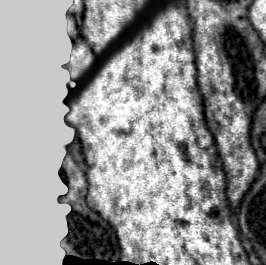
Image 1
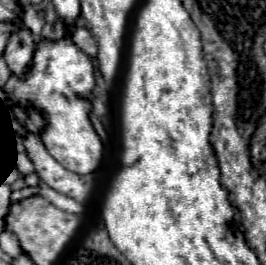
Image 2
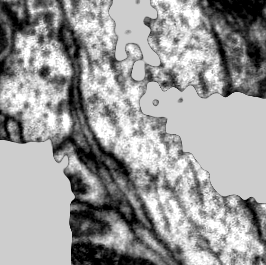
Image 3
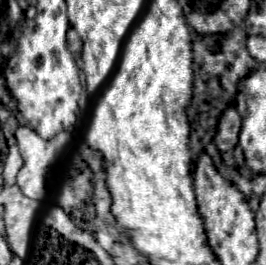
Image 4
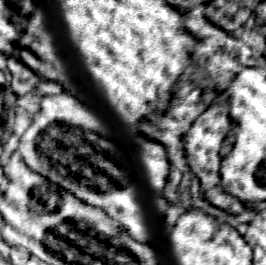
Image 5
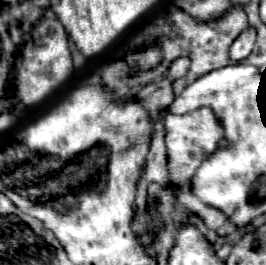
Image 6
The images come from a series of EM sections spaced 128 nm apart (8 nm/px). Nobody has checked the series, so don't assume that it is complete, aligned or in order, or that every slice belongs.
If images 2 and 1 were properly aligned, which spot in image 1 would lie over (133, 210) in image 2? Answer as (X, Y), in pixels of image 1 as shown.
(128, 176)

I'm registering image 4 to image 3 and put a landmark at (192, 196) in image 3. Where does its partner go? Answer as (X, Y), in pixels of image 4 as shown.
(148, 188)

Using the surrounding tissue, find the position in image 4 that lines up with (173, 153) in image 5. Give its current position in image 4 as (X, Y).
(178, 129)

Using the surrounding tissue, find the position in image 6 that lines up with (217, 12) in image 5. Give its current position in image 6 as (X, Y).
(206, 12)

